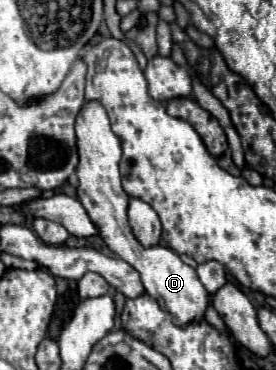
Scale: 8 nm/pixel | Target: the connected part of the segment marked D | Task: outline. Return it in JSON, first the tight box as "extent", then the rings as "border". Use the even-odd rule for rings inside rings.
{"extent":[75,102,209,326],"border":[[[87,102],[77,116],[75,122],[77,132],[77,148],[79,148],[79,166],[77,166],[77,196],[89,214],[91,222],[97,226],[103,242],[109,246],[113,254],[131,264],[139,274],[145,286],[145,292],[161,302],[161,308],[171,314],[177,326],[185,326],[185,322],[193,322],[193,318],[205,318],[205,308],[209,304],[209,292],[197,278],[197,272],[181,262],[181,258],[167,246],[149,246],[145,248],[133,234],[127,218],[129,194],[121,186],[119,160],[123,152],[123,142],[117,134],[113,134],[105,108],[99,102]]]}

